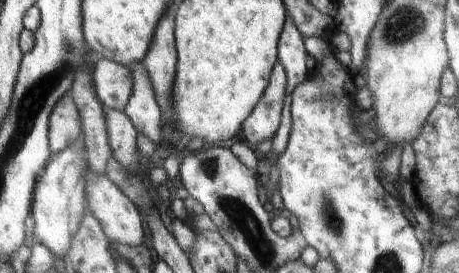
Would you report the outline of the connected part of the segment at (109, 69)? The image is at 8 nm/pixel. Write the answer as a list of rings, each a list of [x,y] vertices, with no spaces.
[[[98,58],[95,62],[92,82],[97,99],[104,108],[123,112],[134,84],[132,68],[105,58]]]

